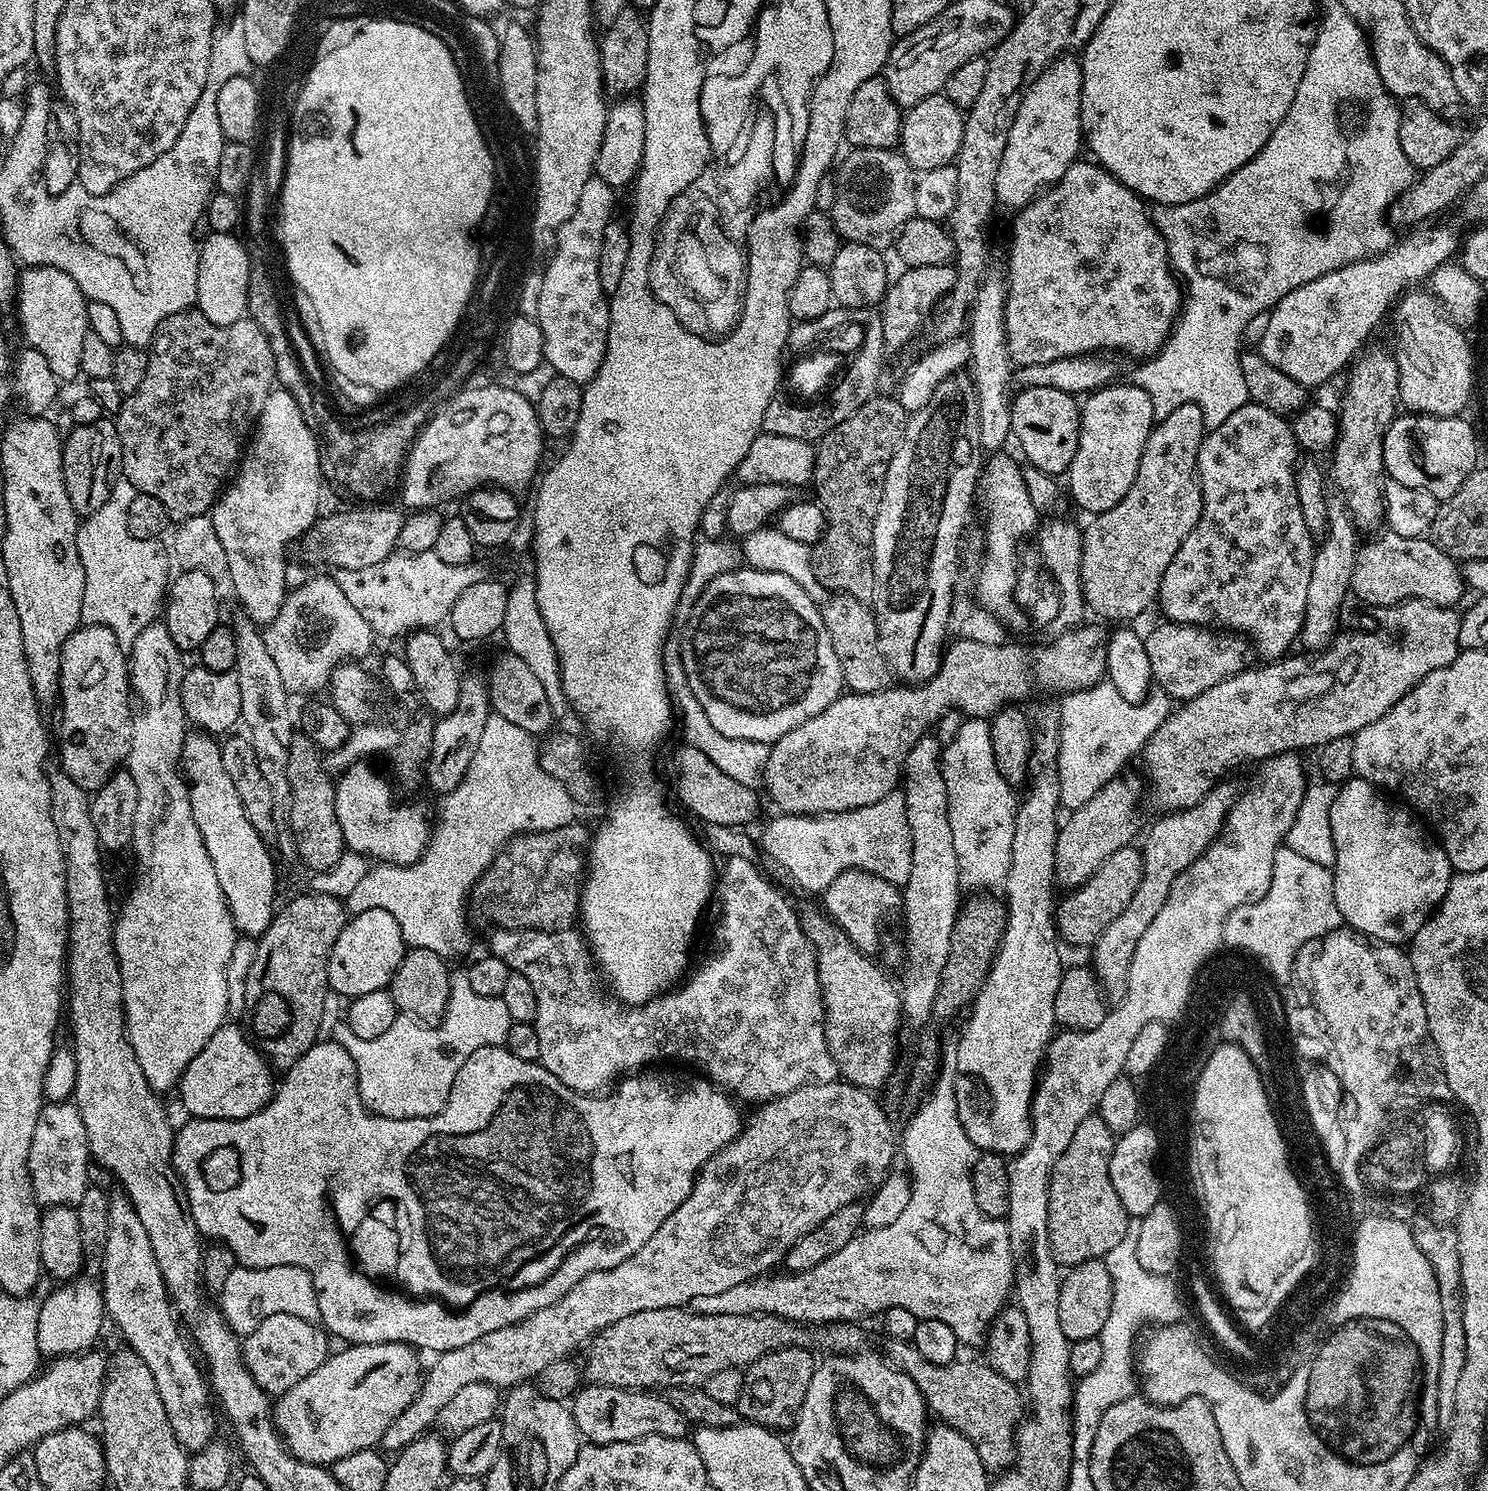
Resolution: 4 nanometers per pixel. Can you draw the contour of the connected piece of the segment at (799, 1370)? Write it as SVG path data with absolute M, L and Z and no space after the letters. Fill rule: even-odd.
M779 1348L767 1352L744 1372L742 1394L735 1406L747 1423L757 1424L773 1430L791 1429L796 1423L796 1415L802 1406L802 1398L806 1398L806 1390L810 1390L810 1378L814 1374L817 1361L812 1360L813 1353L807 1348Z

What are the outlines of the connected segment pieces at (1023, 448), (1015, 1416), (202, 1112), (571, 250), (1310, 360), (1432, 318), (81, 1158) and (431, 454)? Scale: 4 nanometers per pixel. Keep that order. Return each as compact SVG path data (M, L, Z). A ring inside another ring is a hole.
M1050 386L1022 388L1011 397L1012 436L1022 455L1033 468L1042 470L1047 476L1057 478L1067 473L1070 462L1074 462L1074 450L1078 450L1080 433L1080 404L1077 397Z
M888 1340L882 1348L888 1363L893 1364L918 1386L928 1411L941 1424L948 1424L978 1450L989 1474L999 1474L1012 1466L1016 1458L1016 1429L1026 1416L1026 1400L1021 1389L998 1374L986 1362L957 1358L946 1366L926 1362L909 1341Z
M232 1022L214 1030L210 1042L198 1050L194 1062L186 1066L178 1085L180 1100L189 1117L201 1120L237 1120L250 1118L268 1107L274 1095L274 1069L267 1056L256 1047L249 1033L235 1028Z
M593 178L582 186L582 195L578 206L570 218L556 232L556 242L551 249L552 261L543 269L544 281L542 294L538 294L538 306L534 319L540 324L544 339L544 360L550 365L555 375L570 378L580 385L585 385L598 374L602 358L606 354L606 342L610 330L610 296L604 292L602 282L598 282L598 254L602 250L602 234L606 226L613 221L612 211L616 208L617 193L606 182Z
M1444 222L1413 227L1404 244L1395 243L1379 256L1369 256L1366 260L1356 260L1352 264L1335 268L1330 270L1330 274L1322 274L1322 278L1314 278L1314 282L1306 282L1290 290L1290 294L1283 296L1276 303L1276 307L1271 309L1270 327L1266 330L1266 338L1259 342L1259 353L1264 356L1266 362L1276 366L1308 390L1312 390L1315 384L1326 383L1335 372L1343 373L1353 363L1357 353L1369 343L1368 335L1375 330L1387 310L1389 313L1390 307L1402 290L1415 285L1412 284L1415 280L1427 281L1434 270L1449 263L1455 252L1457 255L1462 244L1461 233L1456 233L1452 224L1440 223Z
M1408 290L1395 301L1396 348L1394 355L1398 366L1400 404L1409 413L1422 416L1460 416L1472 396L1472 348L1464 337L1465 329L1448 317L1440 301L1431 291Z
M45 1103L44 1109L38 1114L38 1126L34 1126L34 1138L30 1142L28 1159L36 1201L49 1208L63 1208L82 1202L82 1194L86 1194L90 1187L88 1160L90 1164L86 1126L75 1103Z
M503 383L497 387L468 387L450 398L446 405L438 407L416 435L398 485L398 493L404 499L403 507L431 509L432 496L450 491L452 484L495 486L521 494L533 487L541 471L544 444L546 437L538 422L535 403L529 397Z

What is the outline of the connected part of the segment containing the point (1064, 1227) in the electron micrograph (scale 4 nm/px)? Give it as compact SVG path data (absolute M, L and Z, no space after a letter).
M1093 1114L1074 1130L1070 1146L1066 1146L1054 1166L1050 1178L1048 1241L1052 1259L1061 1266L1107 1258L1110 1250L1130 1231L1128 1211L1118 1200L1114 1182L1110 1182L1113 1143L1114 1133L1098 1114Z

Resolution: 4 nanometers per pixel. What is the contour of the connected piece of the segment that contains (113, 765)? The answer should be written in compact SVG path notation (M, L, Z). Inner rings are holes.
M81 626L64 644L59 708L59 767L70 774L70 778L74 778L85 792L97 792L128 759L134 715L126 652L120 639L106 626Z

